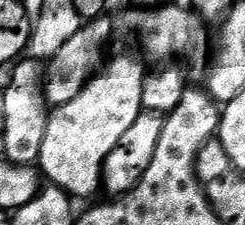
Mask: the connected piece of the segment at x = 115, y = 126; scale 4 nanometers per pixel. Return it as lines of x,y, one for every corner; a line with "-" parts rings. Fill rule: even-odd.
116,55
111,59
112,56
99,68
98,74
84,84
74,101
55,108
49,114
46,137
42,141
38,167
43,178
51,186
61,187
76,201
88,199
95,191
101,190
104,162
106,157
110,157
110,149
114,149
114,145
122,141
126,129
130,129
134,117
138,117
142,110
142,85
146,68
132,55

